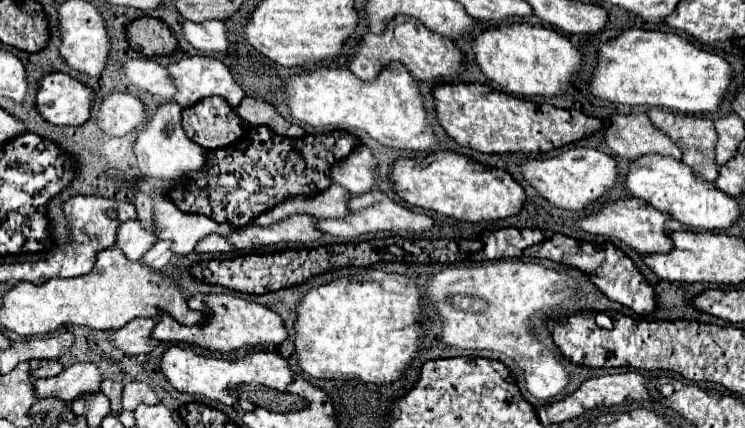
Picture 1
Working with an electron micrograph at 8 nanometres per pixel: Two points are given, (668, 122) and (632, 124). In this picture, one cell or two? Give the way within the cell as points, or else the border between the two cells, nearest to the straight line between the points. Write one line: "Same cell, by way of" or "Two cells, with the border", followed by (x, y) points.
Two cells, with the border (647, 113), (653, 126), (656, 126), (660, 131), (668, 135), (680, 148), (682, 160)

